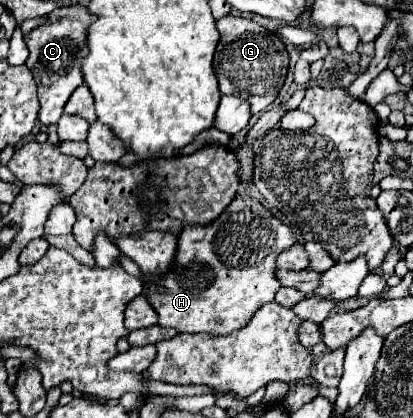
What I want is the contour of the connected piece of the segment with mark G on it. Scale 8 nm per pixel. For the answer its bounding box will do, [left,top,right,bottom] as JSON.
[213,16,289,114]

